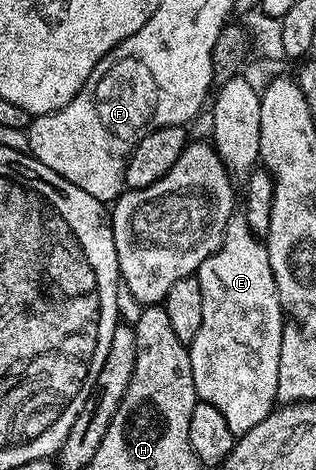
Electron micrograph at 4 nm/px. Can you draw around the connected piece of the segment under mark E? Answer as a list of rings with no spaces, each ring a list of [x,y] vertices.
[[[245,216],[231,217],[226,224],[220,247],[215,253],[208,255],[204,263],[200,263],[196,276],[200,283],[200,291],[204,294],[204,316],[200,323],[200,331],[196,331],[196,335],[188,342],[192,379],[199,398],[212,403],[212,407],[216,407],[220,415],[224,415],[233,433],[241,435],[252,431],[256,423],[260,423],[268,414],[274,412],[278,401],[284,310],[276,291],[272,263],[268,263],[265,240],[251,231]]]

